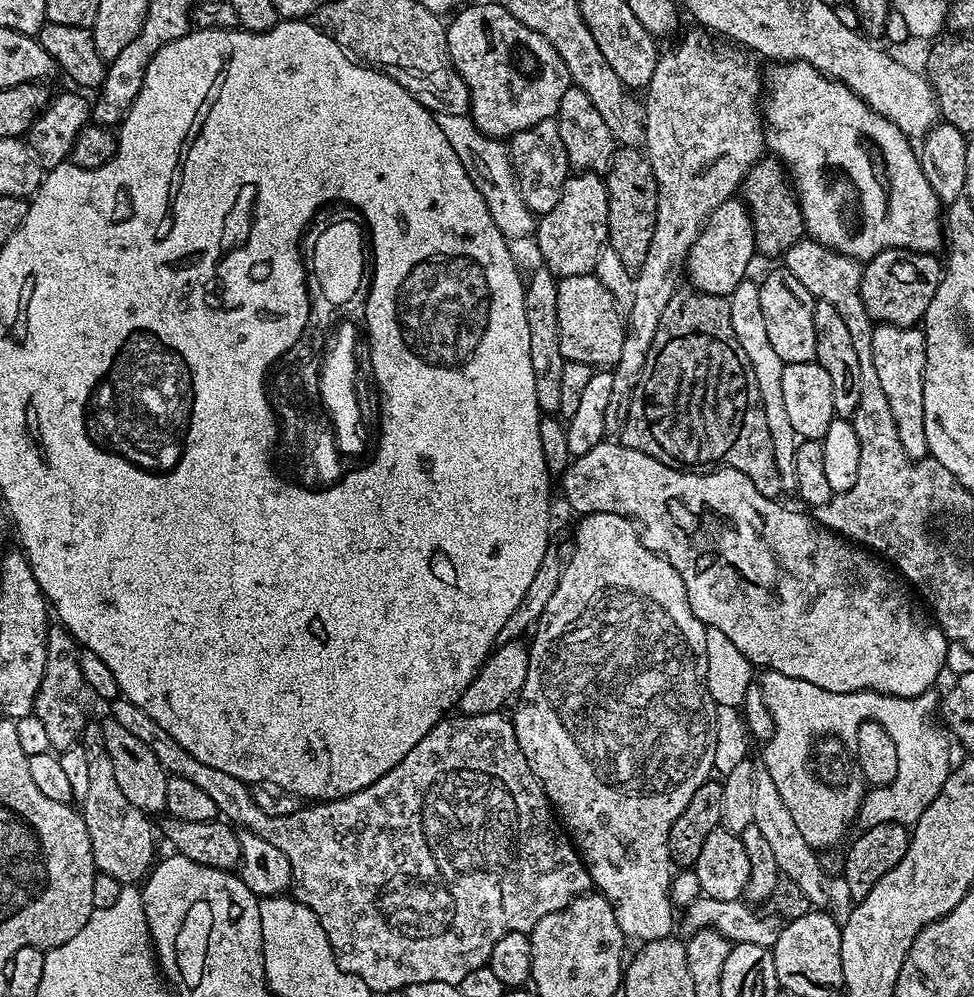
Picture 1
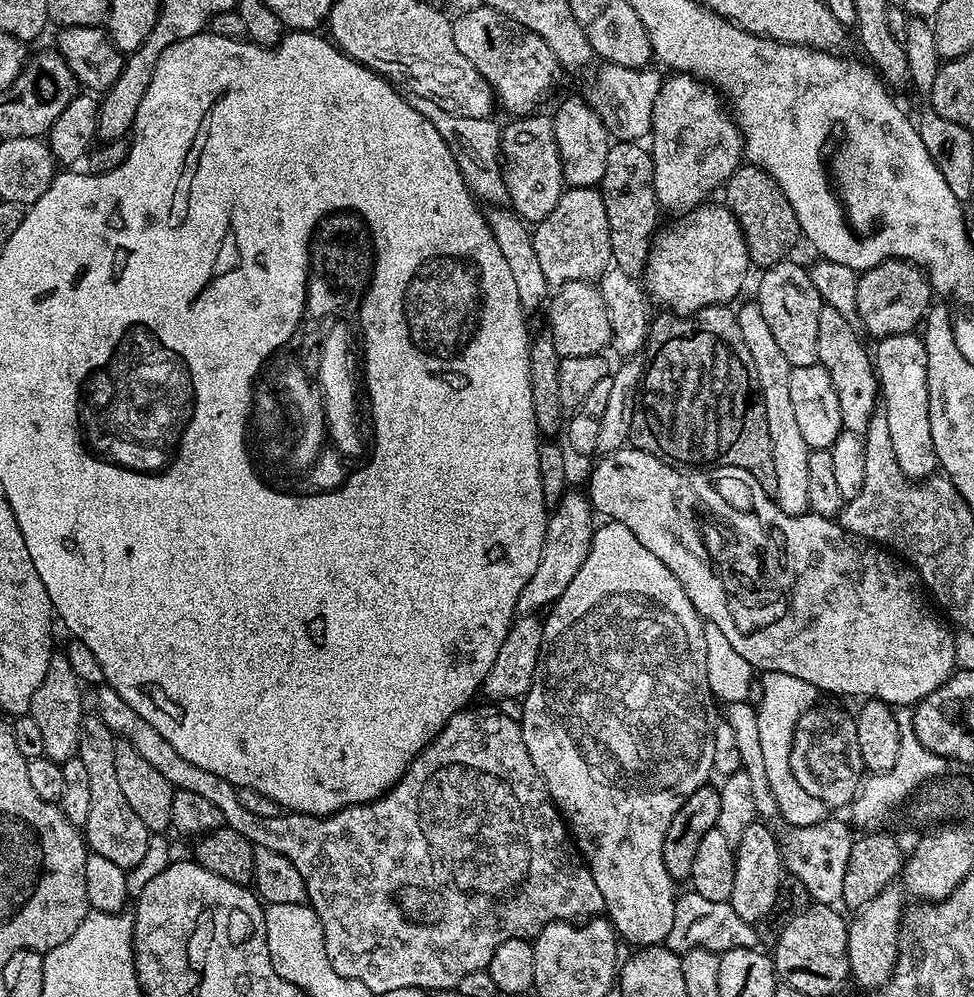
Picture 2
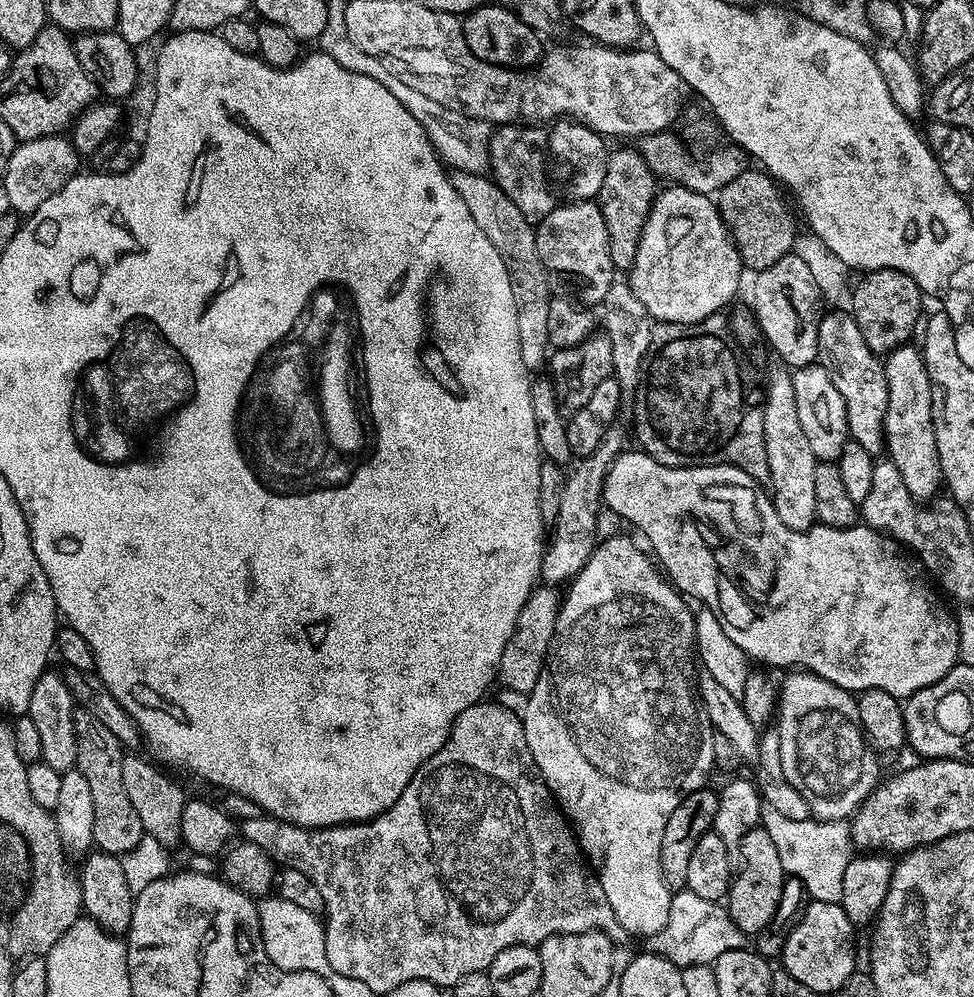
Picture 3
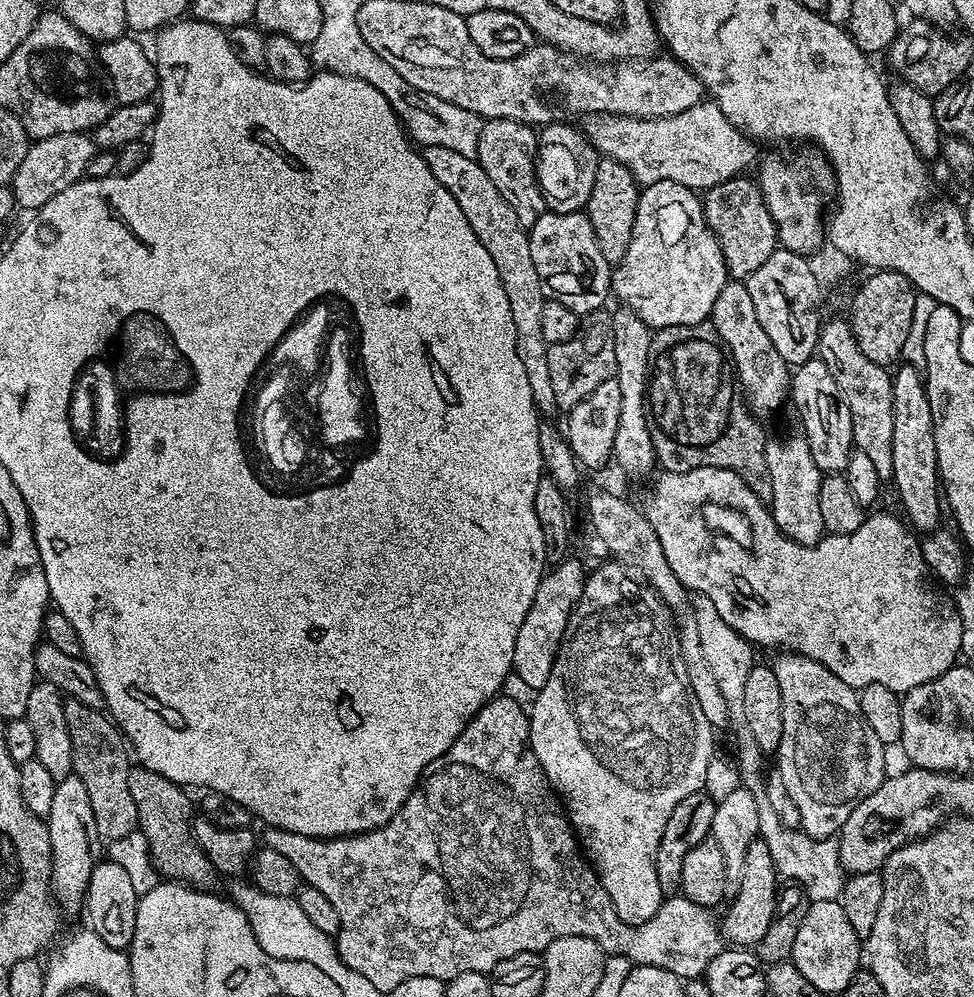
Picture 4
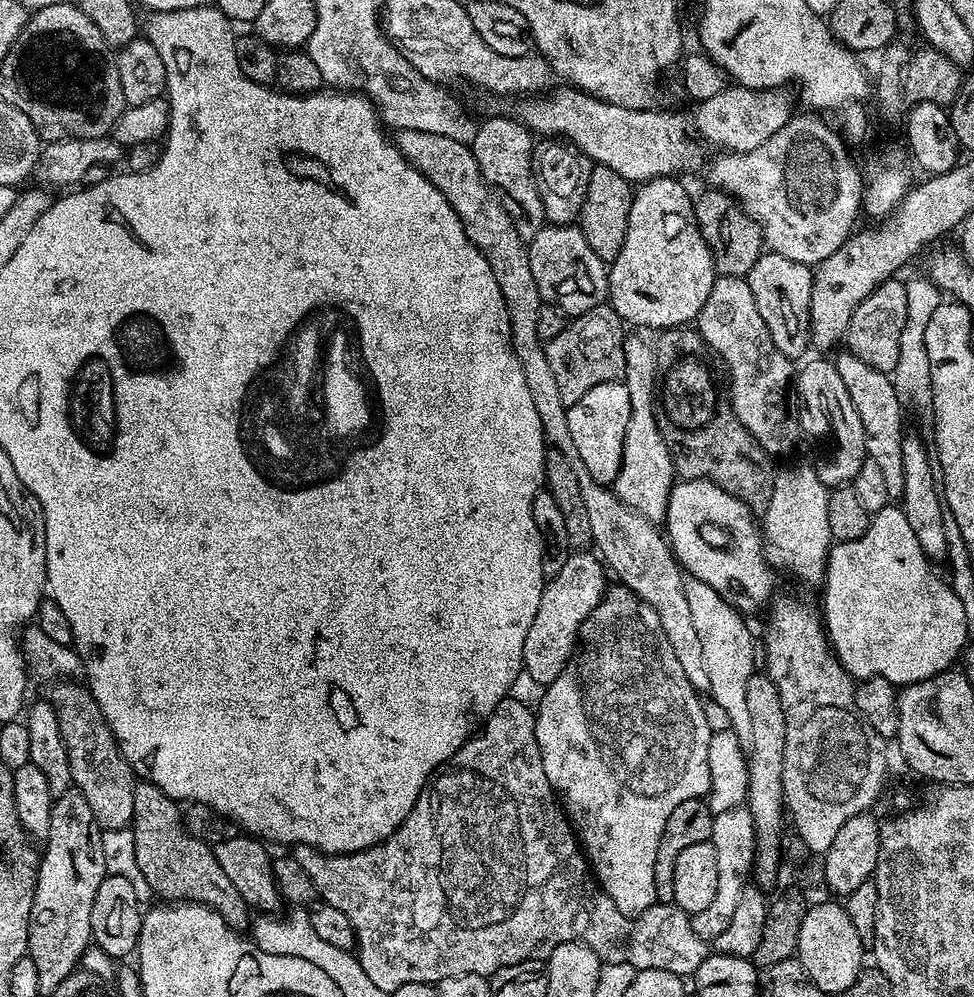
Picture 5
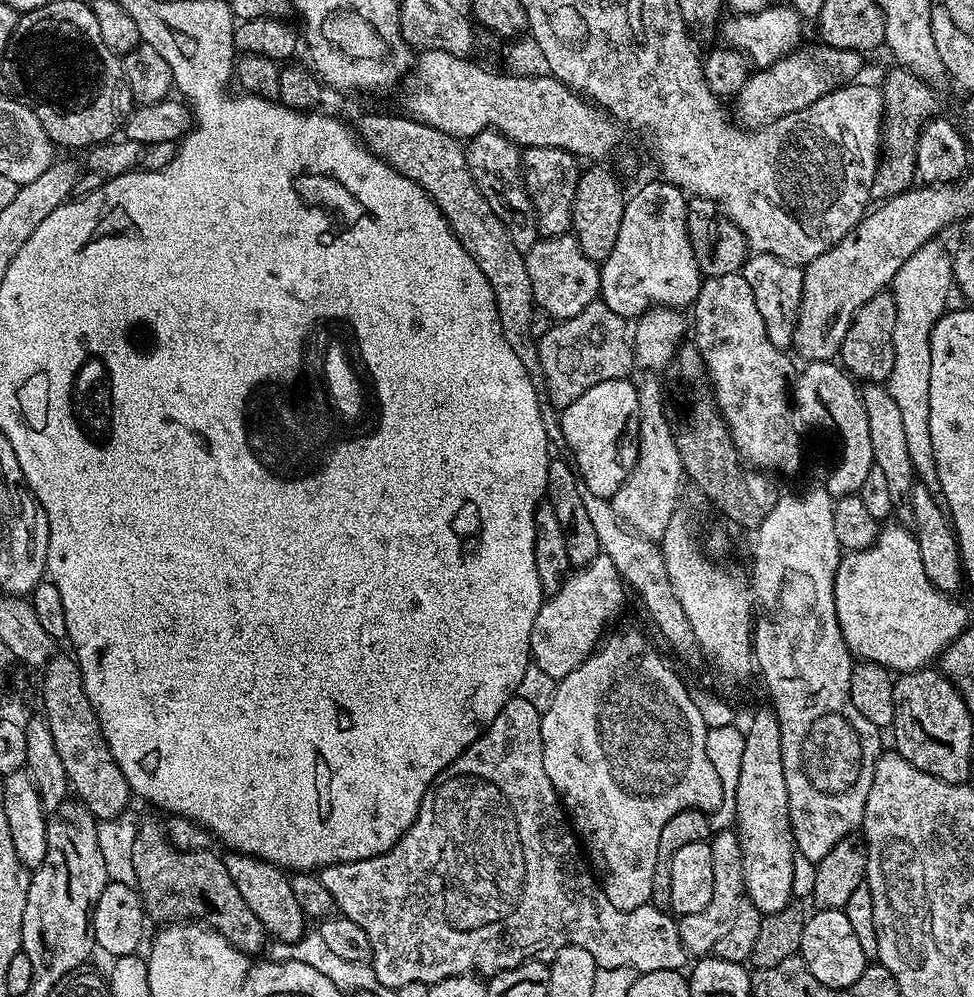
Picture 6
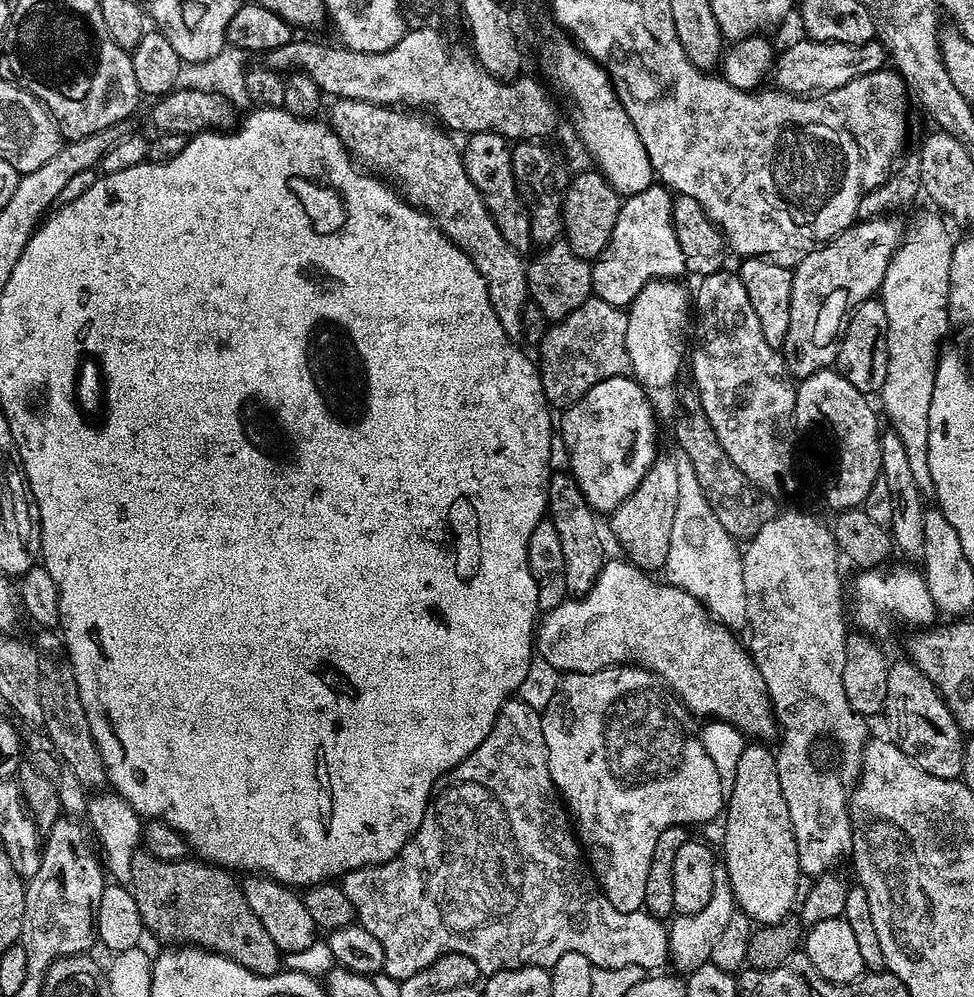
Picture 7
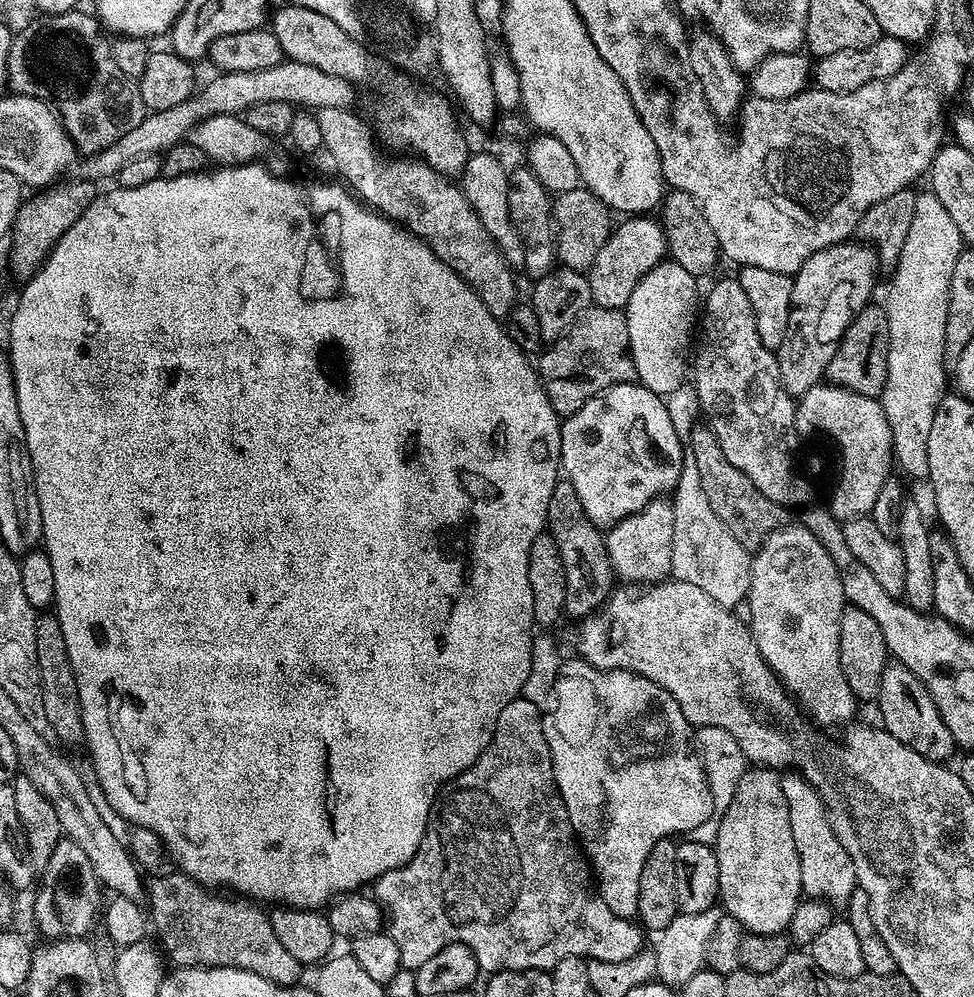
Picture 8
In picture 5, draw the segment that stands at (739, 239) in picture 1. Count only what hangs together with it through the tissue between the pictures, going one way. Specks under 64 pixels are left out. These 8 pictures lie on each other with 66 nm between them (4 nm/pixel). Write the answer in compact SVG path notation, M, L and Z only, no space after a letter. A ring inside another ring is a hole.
M659 176L643 181L633 191L630 218L626 226L626 242L618 250L618 258L610 262L608 269L607 303L612 307L625 325L637 324L640 328L667 330L688 326L700 315L706 298L716 281L716 257L712 248L702 238L702 230L696 221L696 205L693 197L679 184L679 179Z

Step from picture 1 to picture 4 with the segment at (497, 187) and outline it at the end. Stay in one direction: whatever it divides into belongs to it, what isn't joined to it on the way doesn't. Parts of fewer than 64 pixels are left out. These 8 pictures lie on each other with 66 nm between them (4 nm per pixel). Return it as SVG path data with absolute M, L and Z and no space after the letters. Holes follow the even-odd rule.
M328 4L328 8L322 8L322 14L322 34L318 34L310 52L313 65L350 78L362 78L362 82L370 82L370 86L382 90L382 94L386 94L386 102L390 102L400 123L417 145L427 148L446 146L446 150L458 150L458 154L476 155L484 125L478 114L462 110L462 106L454 106L442 98L434 98L434 94L426 94L426 90L418 90L404 81L402 74L398 74L388 60L366 46L360 27L352 24L352 4L344 4L344 8L332 8L332 4Z

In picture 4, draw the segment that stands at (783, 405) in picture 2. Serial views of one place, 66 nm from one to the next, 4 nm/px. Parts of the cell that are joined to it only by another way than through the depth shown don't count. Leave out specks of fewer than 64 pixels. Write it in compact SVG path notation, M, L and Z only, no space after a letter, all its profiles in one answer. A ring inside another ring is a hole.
M802 434L788 436L785 440L769 439L765 443L766 466L770 466L772 499L770 511L774 522L784 531L784 535L799 544L817 544L824 535L822 513L818 507L818 490L822 473L810 454L808 440Z

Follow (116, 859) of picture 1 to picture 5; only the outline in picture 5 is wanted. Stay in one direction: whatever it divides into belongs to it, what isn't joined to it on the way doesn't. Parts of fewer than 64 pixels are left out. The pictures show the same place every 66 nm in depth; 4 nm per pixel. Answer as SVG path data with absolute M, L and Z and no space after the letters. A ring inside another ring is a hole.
M56 682L51 688L50 702L54 706L54 714L58 714L62 742L66 742L66 758L70 758L73 785L82 798L86 798L103 831L129 827L134 814L134 790L138 780L126 762L98 702L88 687L80 682Z

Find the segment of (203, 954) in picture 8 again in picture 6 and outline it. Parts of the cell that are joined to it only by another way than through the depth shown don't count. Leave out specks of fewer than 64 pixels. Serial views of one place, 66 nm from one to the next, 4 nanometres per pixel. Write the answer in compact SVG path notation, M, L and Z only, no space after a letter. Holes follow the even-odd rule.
M148 820L139 825L136 830L136 837L134 838L133 846L133 864L134 871L137 875L136 891L140 893L140 901L144 904L144 910L149 921L157 920L157 925L167 926L170 924L178 924L181 922L199 922L207 924L208 927L213 928L218 934L222 934L222 938L226 938L226 942L230 942L239 952L247 952L249 954L260 954L264 948L264 940L266 941L266 933L262 922L258 922L258 918L254 915L254 910L250 910L250 906L246 906L246 901L243 900L242 894L238 894L238 886L234 886L234 881L230 878L230 870L226 870L223 859L218 855L215 856L215 851L201 850L199 852L180 852L171 842L166 838L166 832L163 827L160 828L154 821Z

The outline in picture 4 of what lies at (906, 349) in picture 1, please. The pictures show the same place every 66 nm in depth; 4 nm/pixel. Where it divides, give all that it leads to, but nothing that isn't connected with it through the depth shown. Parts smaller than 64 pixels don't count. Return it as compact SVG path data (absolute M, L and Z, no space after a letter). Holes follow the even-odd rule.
M907 362L901 363L892 376L892 389L894 390L894 470L892 471L892 480L894 485L896 484L896 492L900 495L901 502L904 503L905 513L903 512L903 515L917 533L927 534L937 531L941 527L942 481L938 470L938 450L934 446L934 418L930 414L930 398L926 394L921 369L913 368Z

